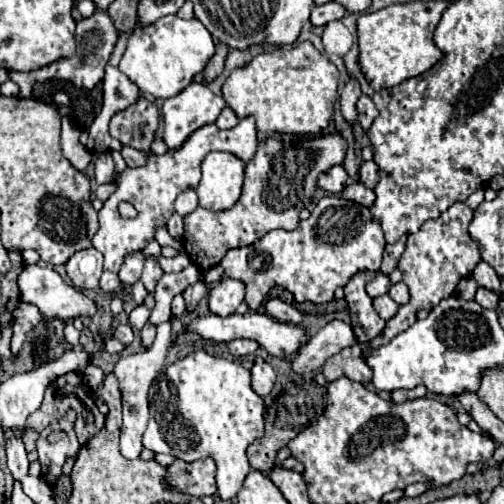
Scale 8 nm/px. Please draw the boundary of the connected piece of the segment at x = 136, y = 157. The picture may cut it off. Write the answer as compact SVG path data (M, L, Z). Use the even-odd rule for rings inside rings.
M122 146L120 152L122 152L122 156L124 156L124 160L126 160L128 166L140 166L140 164L144 164L144 152L140 152L136 148L130 148L130 146Z

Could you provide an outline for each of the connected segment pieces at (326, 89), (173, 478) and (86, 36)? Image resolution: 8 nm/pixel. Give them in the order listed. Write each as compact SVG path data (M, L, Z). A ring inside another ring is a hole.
M310 42L268 48L248 66L236 68L222 86L226 104L238 118L254 116L260 134L320 134L328 128L338 90L338 68Z
M212 458L196 460L196 462L184 462L174 460L164 474L164 480L170 488L202 498L216 492L216 462Z
M96 10L90 18L82 18L76 24L76 54L74 56L62 58L54 64L48 64L48 66L32 70L32 72L8 72L8 78L20 86L22 98L32 96L32 86L36 82L48 82L48 80L70 82L80 90L92 90L104 76L104 66L112 54L116 36L118 36L118 32L116 32L116 28L112 28L112 20L108 20L108 14L104 10ZM48 74L50 74L50 78L48 78Z

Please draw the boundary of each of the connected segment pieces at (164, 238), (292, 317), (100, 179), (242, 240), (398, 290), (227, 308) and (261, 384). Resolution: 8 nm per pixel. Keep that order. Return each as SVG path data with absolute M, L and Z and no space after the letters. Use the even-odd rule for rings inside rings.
M158 228L158 244L160 246L172 246L172 248L176 248L176 250L182 252L182 244L176 238L172 238L166 228Z
M278 298L268 300L268 302L264 304L264 308L266 308L266 314L270 314L272 318L276 318L276 320L280 320L280 322L300 324L300 322L302 322L302 318L304 318L304 314L302 314L302 312L298 312L292 304L286 304L286 302L278 300Z
M102 152L102 154L94 154L94 180L96 184L106 184L110 180L114 180L116 170L114 170L114 162L110 152Z
M340 134L310 136L310 138L308 136L292 136L292 140L288 140L288 138L282 140L282 138L274 138L274 136L266 138L264 142L258 144L254 158L246 164L246 180L244 180L242 196L234 208L224 210L224 212L212 212L206 208L196 208L188 216L184 216L184 230L186 232L184 232L182 244L184 244L186 254L198 266L200 272L206 272L208 268L216 266L222 260L222 256L232 248L250 246L274 228L284 228L284 230L296 228L298 212L312 202L312 194L316 192L316 176L320 172L326 172L328 168L332 168L336 164L342 164L344 154L346 154L346 142L340 138Z
M398 282L398 284L390 286L390 292L388 292L388 296L390 296L394 302L398 302L400 306L402 306L402 304L406 304L406 302L410 300L410 294L408 294L408 286L406 286L404 282Z
M222 278L208 294L210 312L222 318L234 314L236 308L242 304L242 300L244 300L244 284L232 278Z
M258 362L252 366L252 388L260 396L268 396L276 380L276 372L268 362Z

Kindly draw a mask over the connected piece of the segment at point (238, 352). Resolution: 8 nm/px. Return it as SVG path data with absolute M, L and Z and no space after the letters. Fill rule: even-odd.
M232 340L228 342L228 350L232 356L248 356L248 354L254 354L258 348L258 342L256 340Z

